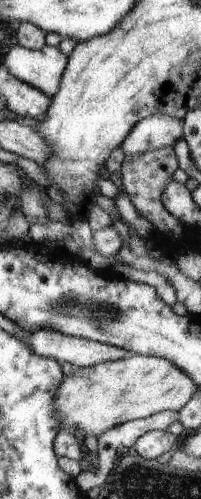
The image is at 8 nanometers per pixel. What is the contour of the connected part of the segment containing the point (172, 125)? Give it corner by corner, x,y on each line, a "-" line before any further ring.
151,115
140,120
119,147
123,154
140,155
157,149
173,148
183,138
183,120
167,115

